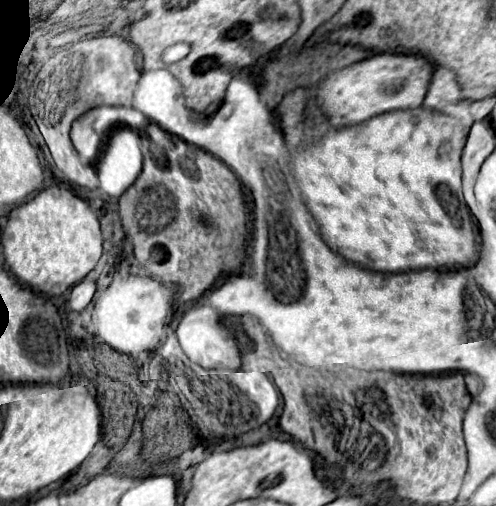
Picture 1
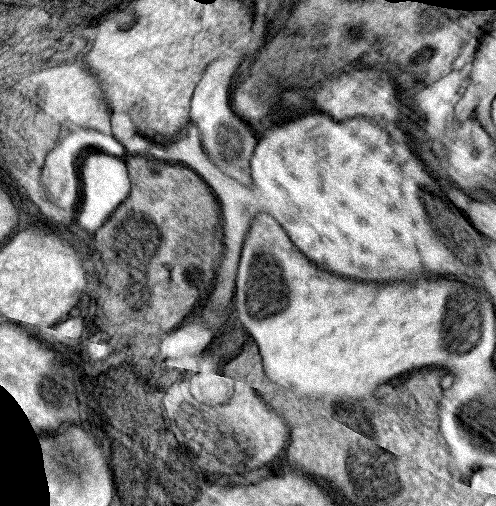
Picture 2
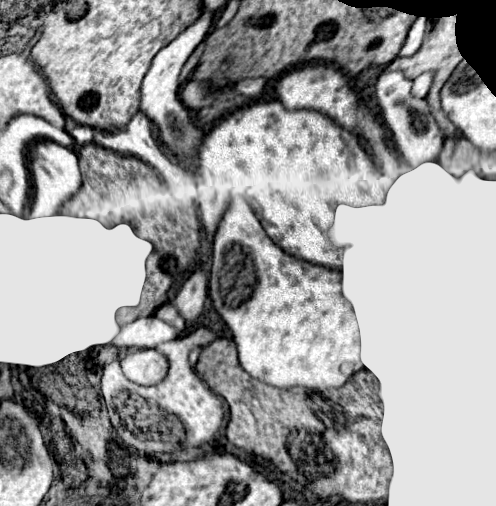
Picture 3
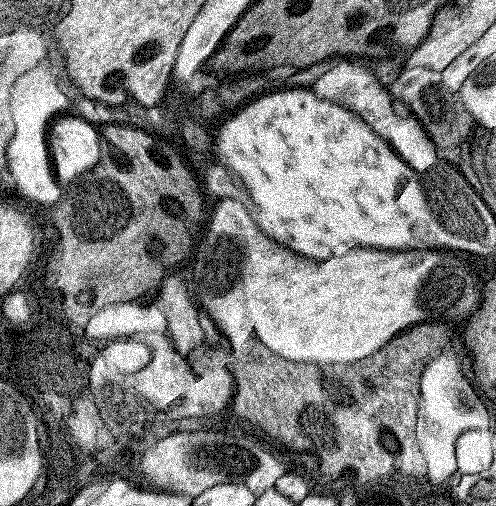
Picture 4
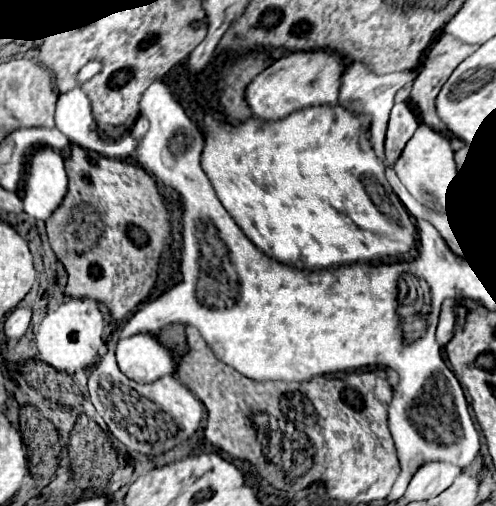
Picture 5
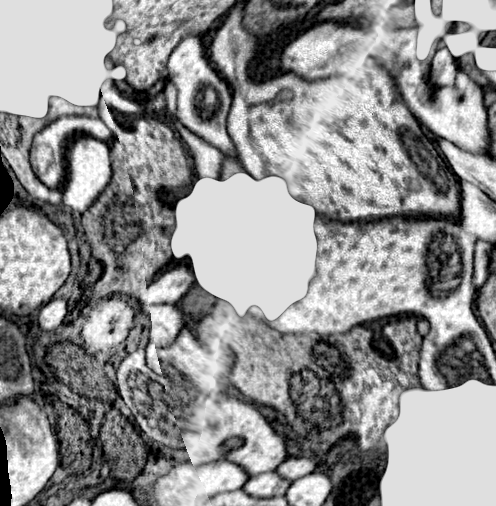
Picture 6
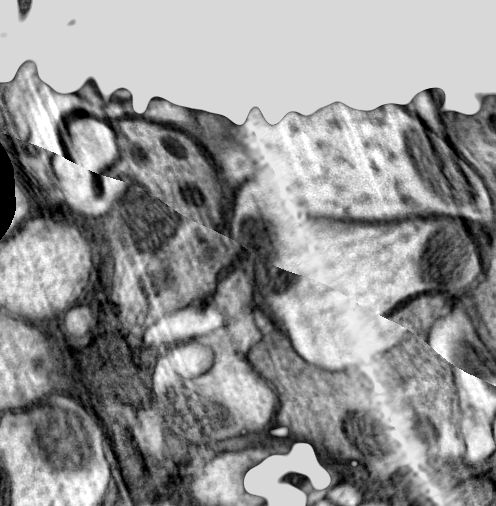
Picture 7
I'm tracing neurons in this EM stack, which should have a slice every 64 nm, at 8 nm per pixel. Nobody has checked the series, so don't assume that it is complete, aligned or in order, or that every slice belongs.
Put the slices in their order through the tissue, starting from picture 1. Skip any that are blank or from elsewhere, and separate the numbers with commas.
1, 5, 6, 2, 3, 7, 4

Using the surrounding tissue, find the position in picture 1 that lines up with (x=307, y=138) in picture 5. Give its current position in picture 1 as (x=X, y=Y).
(x=387, y=143)

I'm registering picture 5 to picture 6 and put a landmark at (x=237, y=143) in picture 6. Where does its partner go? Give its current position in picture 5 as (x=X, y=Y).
(x=209, y=180)

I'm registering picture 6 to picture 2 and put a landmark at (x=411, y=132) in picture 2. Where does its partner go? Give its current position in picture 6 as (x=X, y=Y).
(x=395, y=76)

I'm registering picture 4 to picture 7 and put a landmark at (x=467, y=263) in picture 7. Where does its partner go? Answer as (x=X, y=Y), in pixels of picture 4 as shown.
(x=470, y=296)

